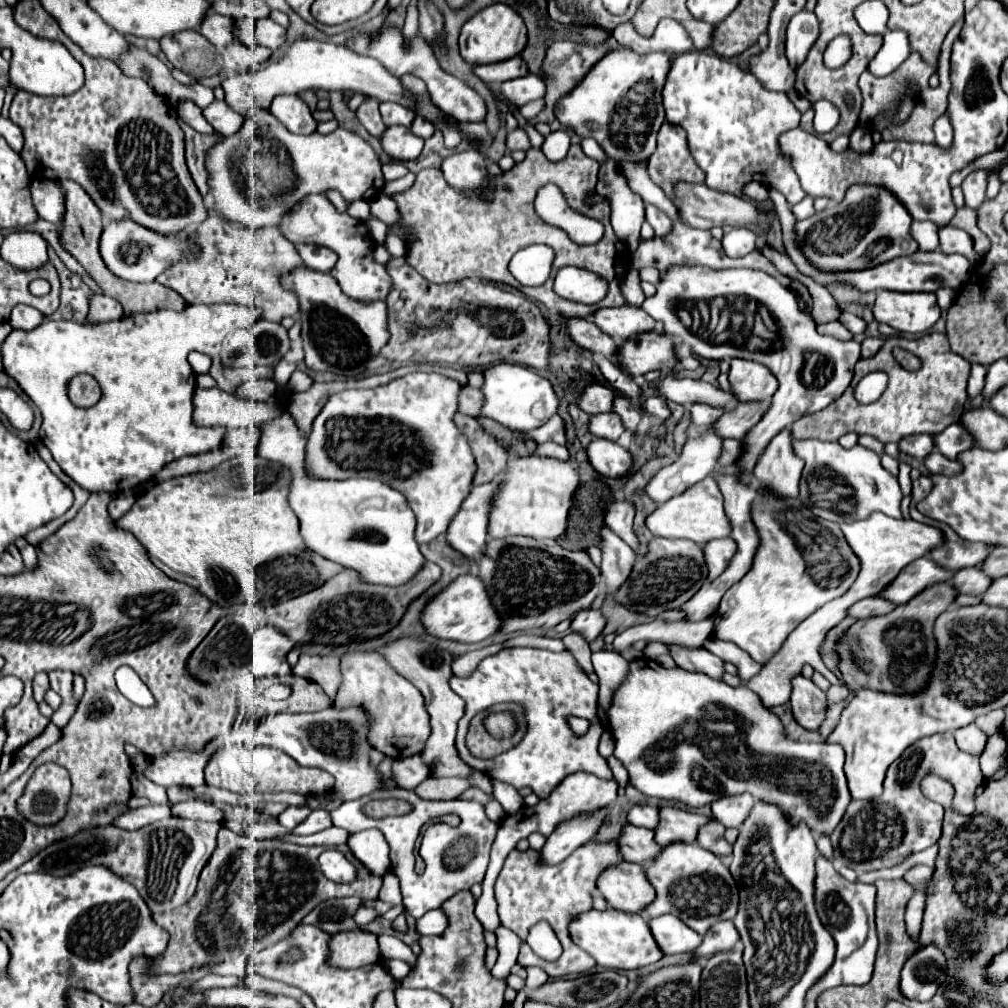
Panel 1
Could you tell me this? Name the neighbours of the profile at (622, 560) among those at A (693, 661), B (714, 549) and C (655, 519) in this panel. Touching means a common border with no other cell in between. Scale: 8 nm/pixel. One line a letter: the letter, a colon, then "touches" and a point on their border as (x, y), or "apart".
A: apart
B: apart
C: apart

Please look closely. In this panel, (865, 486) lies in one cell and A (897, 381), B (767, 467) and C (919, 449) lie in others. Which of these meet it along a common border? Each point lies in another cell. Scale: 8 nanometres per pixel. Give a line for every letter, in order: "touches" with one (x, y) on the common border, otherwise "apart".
A: touches (815, 438)
B: touches (803, 465)
C: apart

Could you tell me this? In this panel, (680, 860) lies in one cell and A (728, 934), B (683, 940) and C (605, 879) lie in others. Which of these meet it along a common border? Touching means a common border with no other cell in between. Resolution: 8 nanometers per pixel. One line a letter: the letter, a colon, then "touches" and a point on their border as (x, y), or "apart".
A: touches (714, 924)
B: touches (680, 920)
C: touches (650, 884)

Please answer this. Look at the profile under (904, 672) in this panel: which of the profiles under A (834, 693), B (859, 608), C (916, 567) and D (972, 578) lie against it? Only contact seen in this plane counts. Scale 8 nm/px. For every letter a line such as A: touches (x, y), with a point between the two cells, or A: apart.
A: touches (847, 688)
B: touches (874, 615)
C: touches (920, 591)
D: touches (953, 586)

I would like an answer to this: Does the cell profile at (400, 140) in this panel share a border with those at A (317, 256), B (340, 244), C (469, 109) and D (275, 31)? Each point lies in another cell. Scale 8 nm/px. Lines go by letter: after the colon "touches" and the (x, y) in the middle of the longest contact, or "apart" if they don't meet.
A: apart
B: apart
C: apart
D: apart

